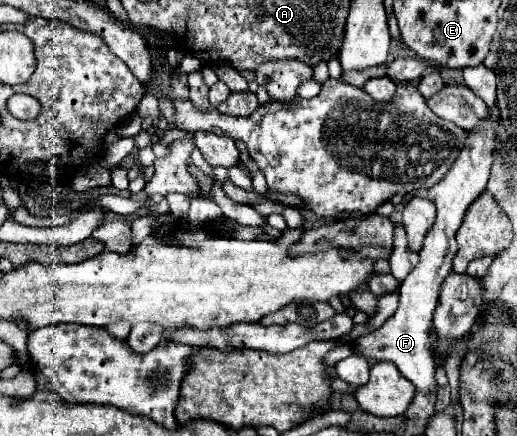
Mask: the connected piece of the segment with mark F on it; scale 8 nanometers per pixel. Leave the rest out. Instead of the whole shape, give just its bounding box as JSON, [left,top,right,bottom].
[350,108,500,392]

